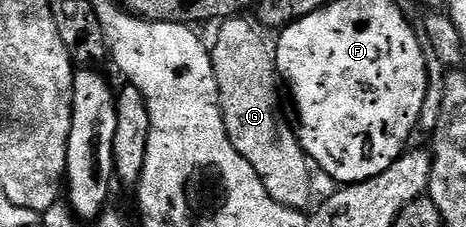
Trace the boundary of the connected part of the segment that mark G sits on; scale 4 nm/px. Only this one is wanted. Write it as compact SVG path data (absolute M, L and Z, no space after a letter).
M243 16L226 19L220 25L223 27L215 38L215 46L210 47L227 135L233 148L253 164L253 172L261 176L272 200L291 210L314 211L317 200L311 197L315 184L311 179L313 163L303 151L292 123L290 126L283 119L283 110L279 107L281 75L275 65L275 55L269 42L267 46L266 40L259 35L260 27L245 19Z

